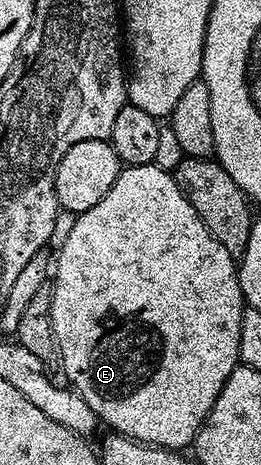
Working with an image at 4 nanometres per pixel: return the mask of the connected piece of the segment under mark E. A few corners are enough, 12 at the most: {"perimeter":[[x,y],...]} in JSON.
{"perimeter":[[125,166],[54,259],[63,378],[184,449],[240,363],[237,260]]}

